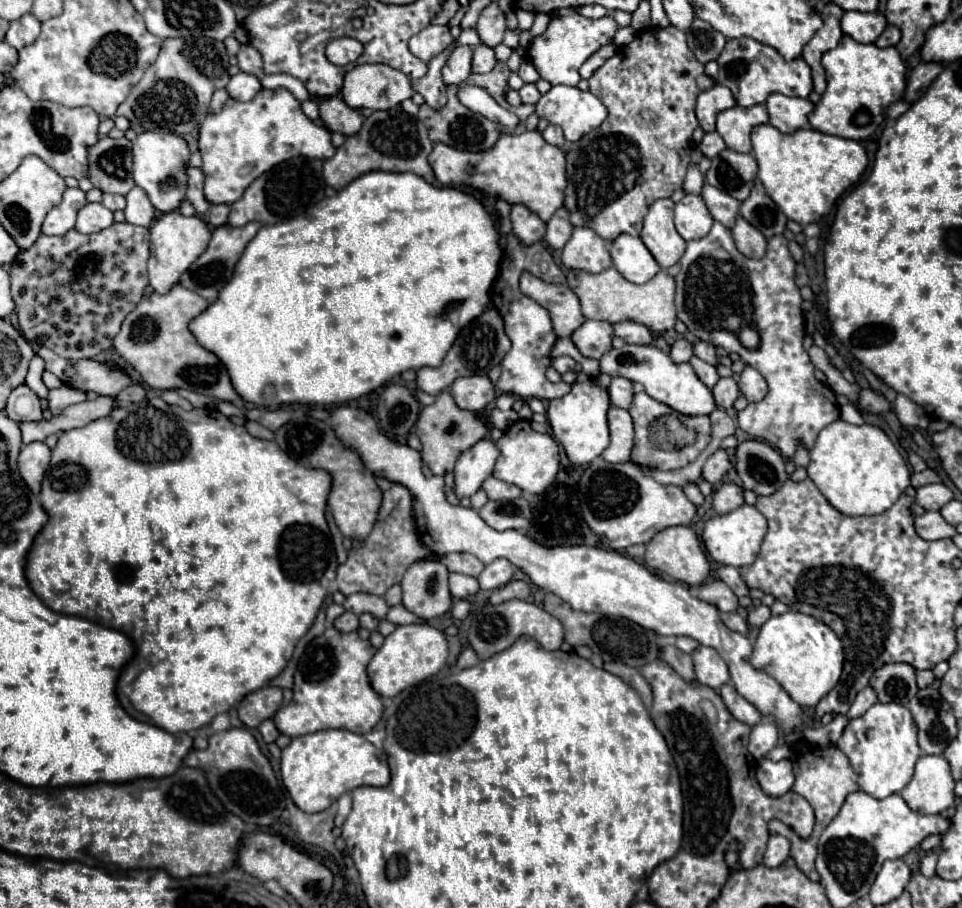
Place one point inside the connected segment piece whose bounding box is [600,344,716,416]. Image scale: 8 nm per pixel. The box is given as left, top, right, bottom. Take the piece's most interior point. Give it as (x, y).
(677, 385)

